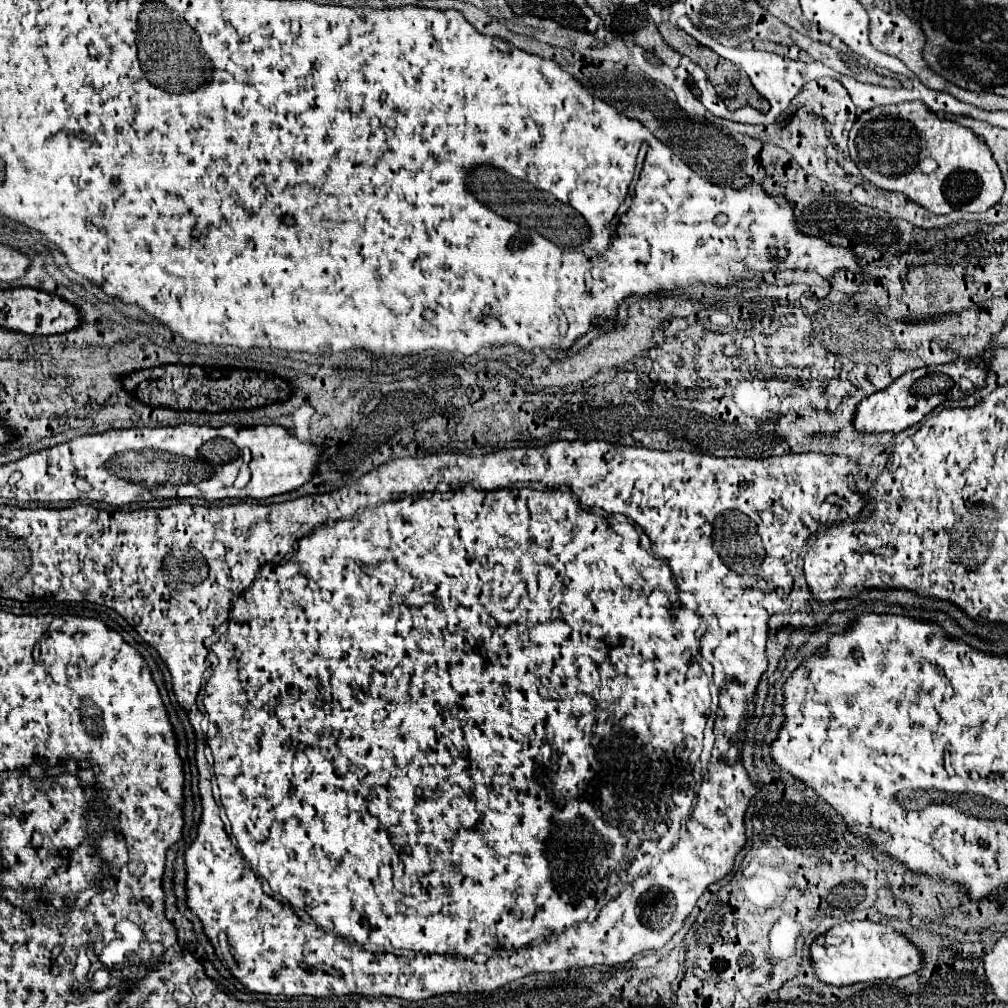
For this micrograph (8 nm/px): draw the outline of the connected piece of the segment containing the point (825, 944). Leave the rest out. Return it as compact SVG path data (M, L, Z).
M853 921L839 923L827 933L819 935L811 947L811 963L815 975L829 985L853 985L859 981L875 979L899 979L911 973L917 973L923 965L923 951L907 939L907 935L897 929L871 923L871 921Z

